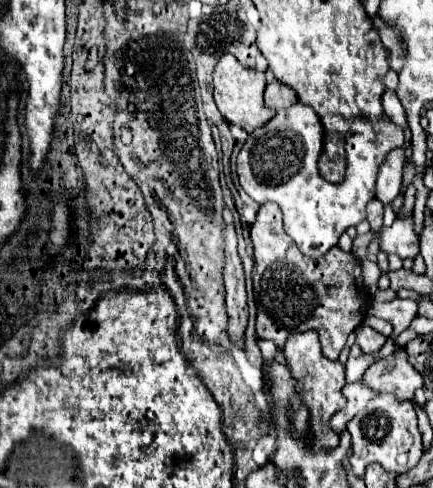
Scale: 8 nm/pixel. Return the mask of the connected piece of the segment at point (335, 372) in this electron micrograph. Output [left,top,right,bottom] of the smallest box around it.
[282,332,346,448]

